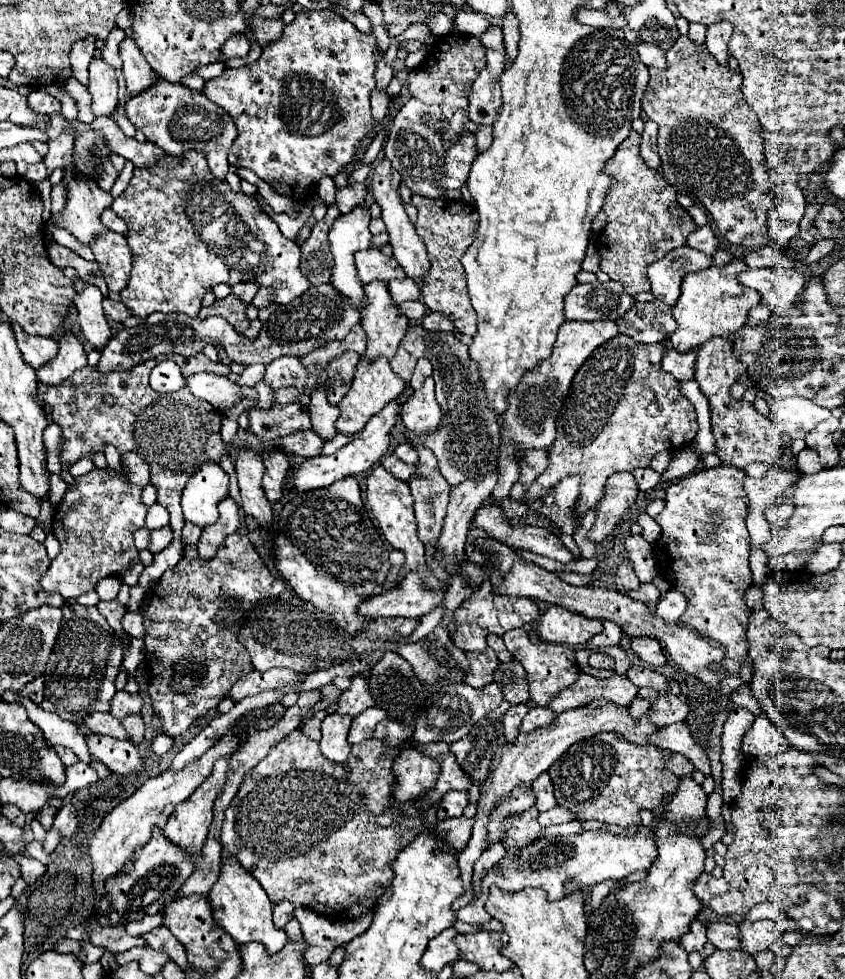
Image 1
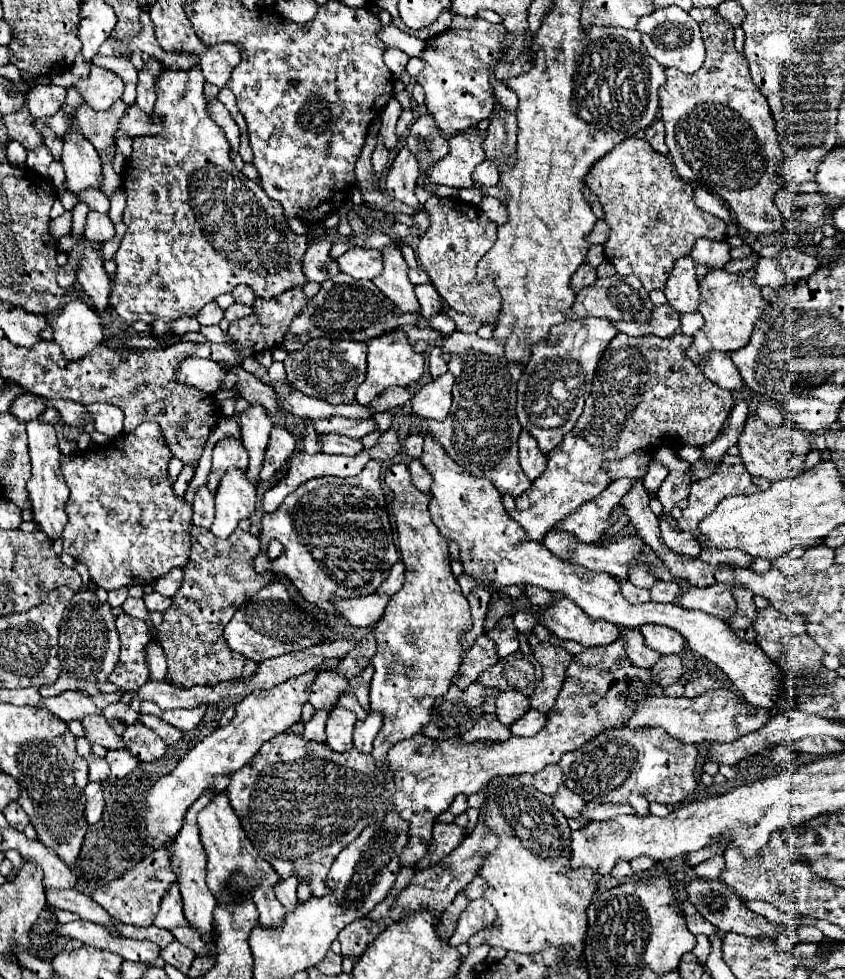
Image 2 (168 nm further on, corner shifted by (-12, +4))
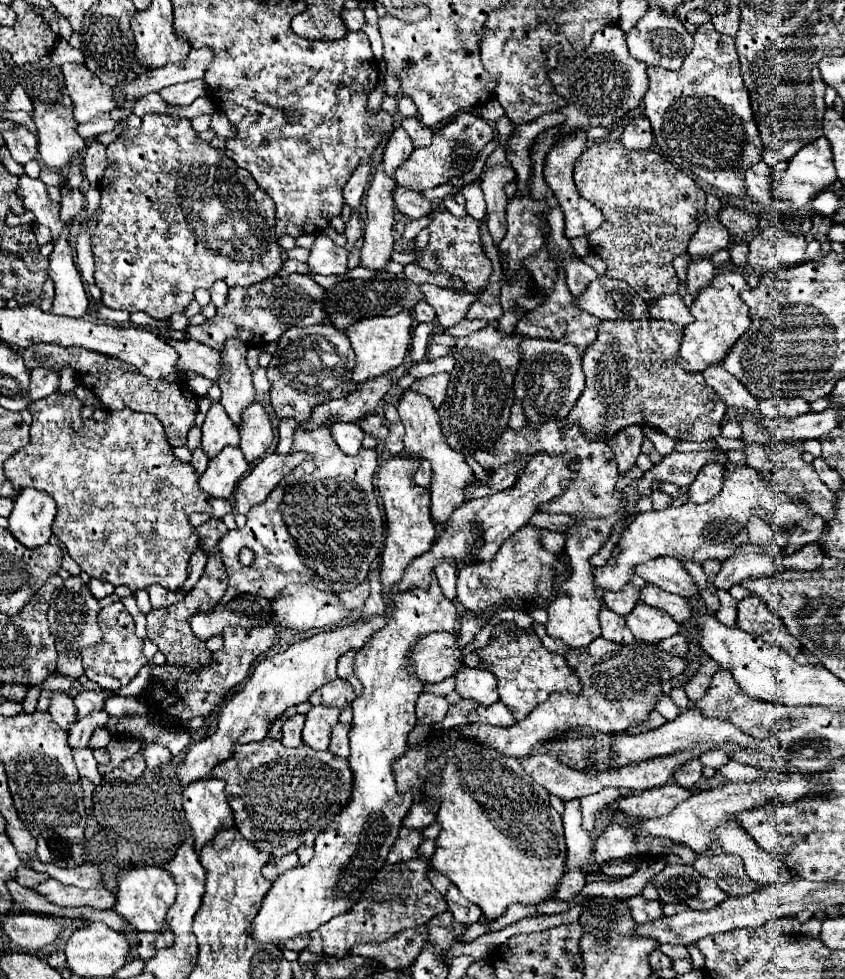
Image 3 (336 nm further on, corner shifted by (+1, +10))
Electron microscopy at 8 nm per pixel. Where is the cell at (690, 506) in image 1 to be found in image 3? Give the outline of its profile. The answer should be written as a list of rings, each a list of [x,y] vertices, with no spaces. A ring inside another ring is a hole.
[[[708,462],[700,474],[696,476],[696,480],[690,484],[688,488],[688,502],[692,504],[704,504],[708,500],[712,500],[724,482],[724,468],[720,464]]]

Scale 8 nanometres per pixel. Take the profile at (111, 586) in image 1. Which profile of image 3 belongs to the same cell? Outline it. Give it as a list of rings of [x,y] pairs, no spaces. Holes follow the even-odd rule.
[[[90,580],[90,592],[92,592],[98,600],[102,600],[102,598],[106,598],[106,596],[110,596],[110,594],[114,592],[114,586],[112,586],[112,584],[108,584],[108,582]]]

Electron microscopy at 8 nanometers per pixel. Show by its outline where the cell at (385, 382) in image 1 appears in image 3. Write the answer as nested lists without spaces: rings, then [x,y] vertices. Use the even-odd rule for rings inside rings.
[[[398,312],[396,316],[374,316],[372,320],[362,320],[360,324],[352,324],[352,328],[348,328],[346,332],[356,352],[356,366],[352,380],[364,382],[372,376],[380,376],[398,368],[404,362],[410,348],[410,340],[412,340],[410,324],[412,324],[410,312]]]

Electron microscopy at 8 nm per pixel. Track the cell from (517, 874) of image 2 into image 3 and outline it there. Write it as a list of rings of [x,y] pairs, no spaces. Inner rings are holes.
[[[456,746],[448,752],[448,762],[442,772],[442,784],[436,788],[424,788],[424,798],[440,798],[440,810],[436,820],[442,824],[442,832],[436,842],[432,866],[446,874],[468,898],[482,908],[486,920],[498,920],[506,914],[510,904],[534,904],[540,906],[554,898],[556,884],[566,874],[566,840],[560,814],[550,806],[550,794],[540,788],[530,776],[524,776],[520,760],[500,756],[476,746]]]

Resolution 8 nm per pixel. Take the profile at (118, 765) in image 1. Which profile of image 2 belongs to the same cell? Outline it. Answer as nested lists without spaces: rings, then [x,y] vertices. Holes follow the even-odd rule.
[[[87,714],[81,718],[81,724],[85,728],[85,738],[91,744],[101,744],[107,750],[119,750],[123,748],[123,738],[113,732],[113,728],[107,724],[107,720],[99,714]]]

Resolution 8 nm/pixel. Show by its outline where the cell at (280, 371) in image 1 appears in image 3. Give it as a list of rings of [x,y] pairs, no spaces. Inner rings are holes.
[[[326,324],[306,326],[306,328],[290,328],[278,340],[278,350],[274,352],[270,366],[268,366],[268,380],[272,384],[272,392],[270,392],[272,410],[276,412],[278,418],[292,416],[292,418],[304,422],[312,416],[312,408],[316,408],[318,404],[324,404],[332,398],[342,398],[344,394],[350,394],[352,388],[358,386],[358,384],[352,384],[352,380],[350,380],[352,370],[354,370],[354,352],[352,352],[346,332],[340,332],[338,328],[326,326]]]

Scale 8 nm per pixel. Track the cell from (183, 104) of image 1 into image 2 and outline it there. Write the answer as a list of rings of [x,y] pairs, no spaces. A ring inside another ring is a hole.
[[[137,104],[129,106],[119,122],[119,130],[125,132],[127,136],[135,138],[135,136],[153,136],[161,132],[161,122],[153,120],[151,116],[147,116],[143,110],[139,110]]]

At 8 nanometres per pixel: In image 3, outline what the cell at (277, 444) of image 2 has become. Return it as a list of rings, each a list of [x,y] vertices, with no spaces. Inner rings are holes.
[[[254,402],[244,408],[244,426],[240,426],[240,450],[244,452],[248,464],[256,464],[274,442],[274,426],[262,404]]]

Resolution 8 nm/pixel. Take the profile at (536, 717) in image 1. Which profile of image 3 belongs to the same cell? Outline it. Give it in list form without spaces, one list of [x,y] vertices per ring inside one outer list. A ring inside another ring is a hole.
[[[492,704],[492,706],[478,706],[478,712],[472,712],[470,722],[474,724],[490,724],[490,726],[498,726],[498,728],[508,728],[512,724],[516,724],[516,718],[512,714],[512,710],[506,708],[506,704]]]

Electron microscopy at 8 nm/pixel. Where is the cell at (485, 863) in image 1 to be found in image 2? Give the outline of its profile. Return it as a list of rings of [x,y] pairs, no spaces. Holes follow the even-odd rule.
[[[475,876],[475,878],[471,880],[471,884],[465,886],[465,896],[467,896],[469,900],[475,900],[475,898],[481,898],[485,890],[487,890],[487,882],[485,882],[485,878]]]

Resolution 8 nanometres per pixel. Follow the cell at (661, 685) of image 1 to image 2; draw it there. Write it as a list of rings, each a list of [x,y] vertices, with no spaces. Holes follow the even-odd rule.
[[[621,630],[621,638],[625,638],[625,650],[627,650],[627,656],[635,662],[635,666],[639,668],[651,668],[653,664],[657,664],[659,656],[657,652],[653,652],[651,648],[647,648],[643,644],[643,638],[641,638],[641,632],[639,630]]]

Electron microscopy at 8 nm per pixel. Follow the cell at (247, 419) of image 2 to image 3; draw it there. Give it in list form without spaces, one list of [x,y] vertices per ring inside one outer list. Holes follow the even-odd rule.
[[[228,340],[222,350],[224,360],[224,380],[220,380],[222,400],[228,418],[240,426],[242,424],[242,410],[254,402],[256,392],[252,388],[250,368],[246,366],[246,344],[240,340]]]

